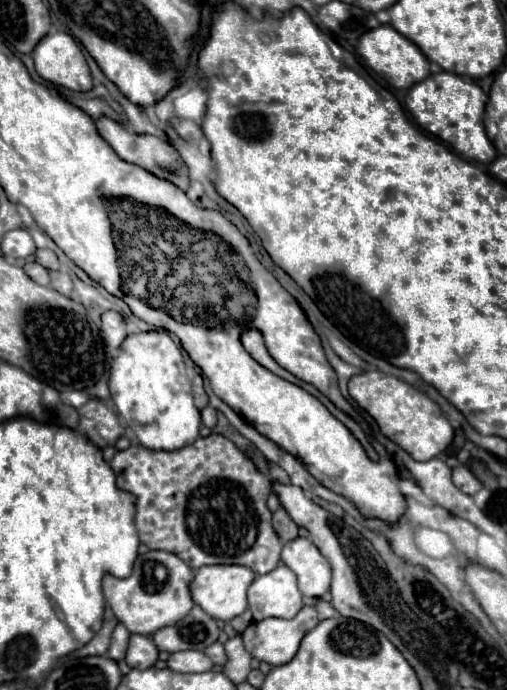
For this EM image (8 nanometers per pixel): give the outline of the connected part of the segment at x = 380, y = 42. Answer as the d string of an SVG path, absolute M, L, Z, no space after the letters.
M381 24L373 30L367 30L359 38L357 52L367 62L367 66L373 72L381 74L387 80L387 84L391 84L393 88L411 88L413 84L417 84L429 76L429 60L421 54L421 50L413 42L409 42L403 34L399 34L389 24Z

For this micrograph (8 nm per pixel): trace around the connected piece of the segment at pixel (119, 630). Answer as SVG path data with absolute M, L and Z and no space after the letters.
M117 624L115 630L113 630L113 636L111 636L111 646L109 646L107 656L113 658L113 660L121 660L121 658L125 658L125 650L127 650L129 636L131 636L129 630L125 630L125 626Z

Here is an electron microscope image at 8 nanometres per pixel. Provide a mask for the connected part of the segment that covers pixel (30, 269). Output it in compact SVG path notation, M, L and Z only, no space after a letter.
M33 262L33 264L25 264L23 270L25 270L27 276L29 276L31 280L35 280L37 284L41 284L41 286L49 286L49 272L47 272L41 264L37 264L37 262Z

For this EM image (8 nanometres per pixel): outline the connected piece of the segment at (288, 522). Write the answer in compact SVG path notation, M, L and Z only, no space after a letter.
M281 506L273 512L273 528L279 532L279 538L283 542L289 542L289 540L297 538L297 524L293 524L289 514Z

